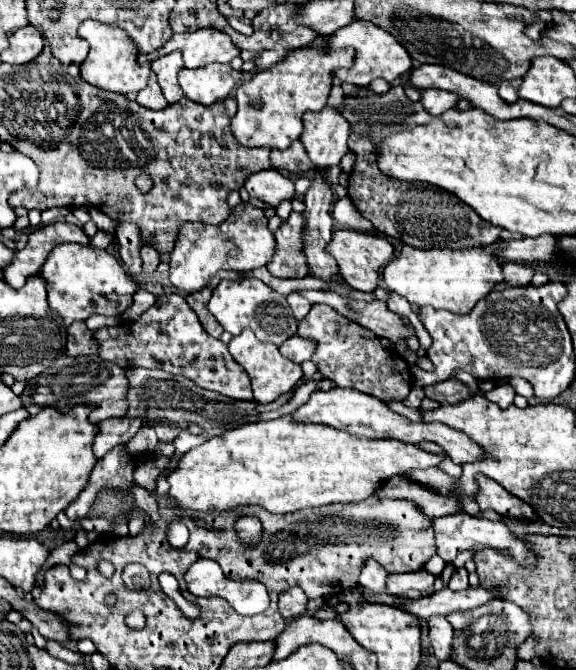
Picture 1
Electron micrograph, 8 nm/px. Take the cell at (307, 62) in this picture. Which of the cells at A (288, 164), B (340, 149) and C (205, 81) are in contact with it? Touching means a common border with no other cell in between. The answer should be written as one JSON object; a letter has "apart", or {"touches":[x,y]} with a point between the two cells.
{"A":{"touches":[286,147]},"B":{"touches":[302,119]},"C":{"touches":[236,88]}}

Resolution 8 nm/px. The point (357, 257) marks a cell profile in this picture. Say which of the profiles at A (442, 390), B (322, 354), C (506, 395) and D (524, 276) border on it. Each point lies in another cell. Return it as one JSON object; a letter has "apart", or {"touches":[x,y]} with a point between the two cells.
{"A":"apart","B":"apart","C":"apart","D":"apart"}

